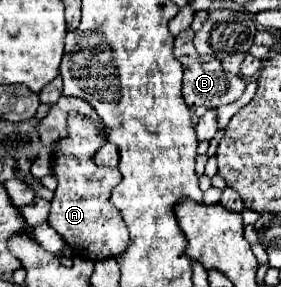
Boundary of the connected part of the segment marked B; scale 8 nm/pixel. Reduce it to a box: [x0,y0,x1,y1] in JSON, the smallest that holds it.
[174,33,246,107]

